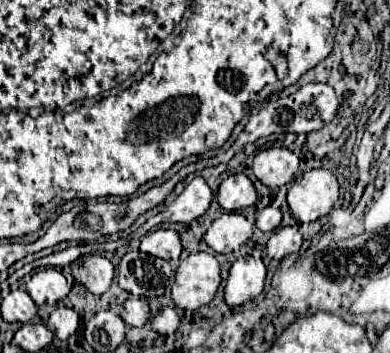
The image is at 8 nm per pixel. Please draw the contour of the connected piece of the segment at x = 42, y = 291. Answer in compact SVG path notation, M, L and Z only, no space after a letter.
M47 268L31 276L31 280L27 282L27 292L37 306L57 304L69 294L69 284L59 270Z

